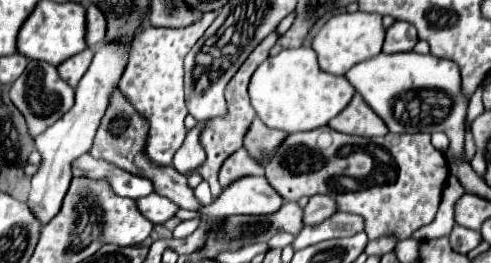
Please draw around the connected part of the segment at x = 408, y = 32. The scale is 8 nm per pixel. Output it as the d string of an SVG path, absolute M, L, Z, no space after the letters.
M395 21L393 27L385 31L385 43L383 51L385 53L399 53L399 51L413 51L415 43L419 41L417 31L411 23L407 21Z

